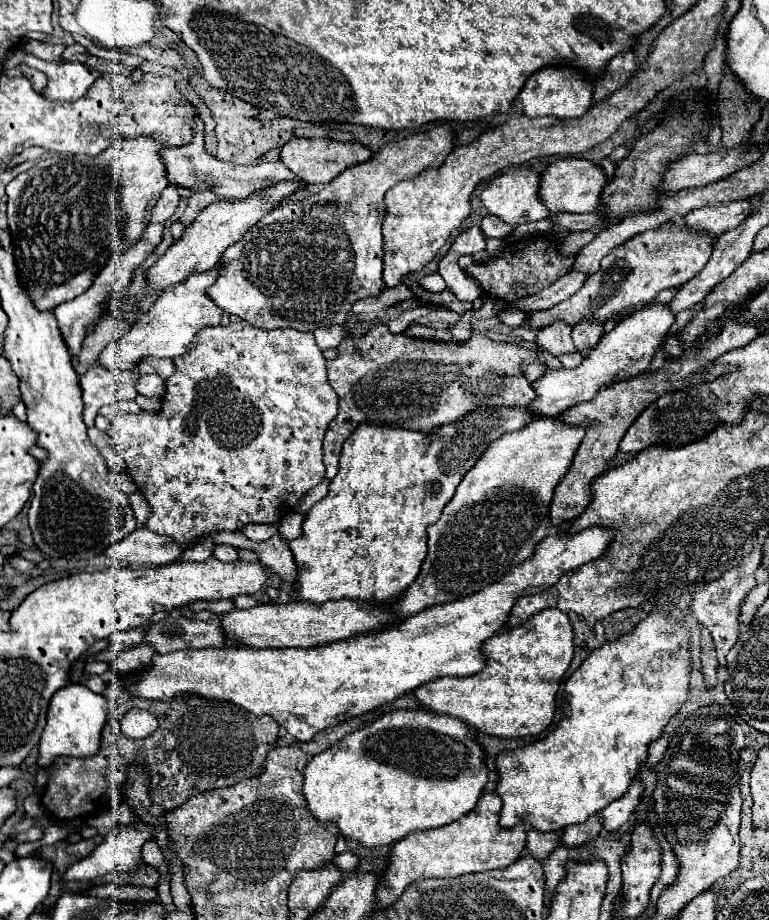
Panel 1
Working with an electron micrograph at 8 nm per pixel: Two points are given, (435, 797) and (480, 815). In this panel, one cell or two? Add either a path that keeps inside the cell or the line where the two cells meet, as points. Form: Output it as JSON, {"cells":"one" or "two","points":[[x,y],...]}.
{"cells":"two","points":[[393,844],[407,837],[412,831],[436,829],[436,827],[443,827],[452,821],[457,821],[460,817],[470,813],[481,796]]}

